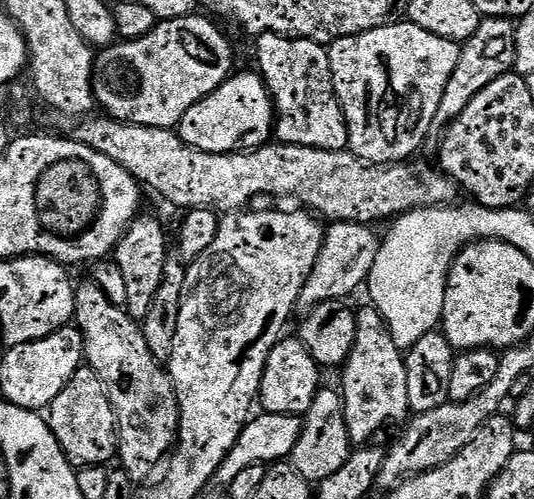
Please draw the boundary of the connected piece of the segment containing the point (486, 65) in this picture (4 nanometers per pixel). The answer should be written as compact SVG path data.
M482 17L475 36L471 36L462 46L459 64L455 64L455 72L451 72L451 80L447 80L447 88L443 88L443 100L439 100L439 112L435 112L435 120L429 129L429 138L440 139L448 131L455 120L463 116L463 108L487 88L499 76L510 73L515 64L515 32L516 25L507 18Z

